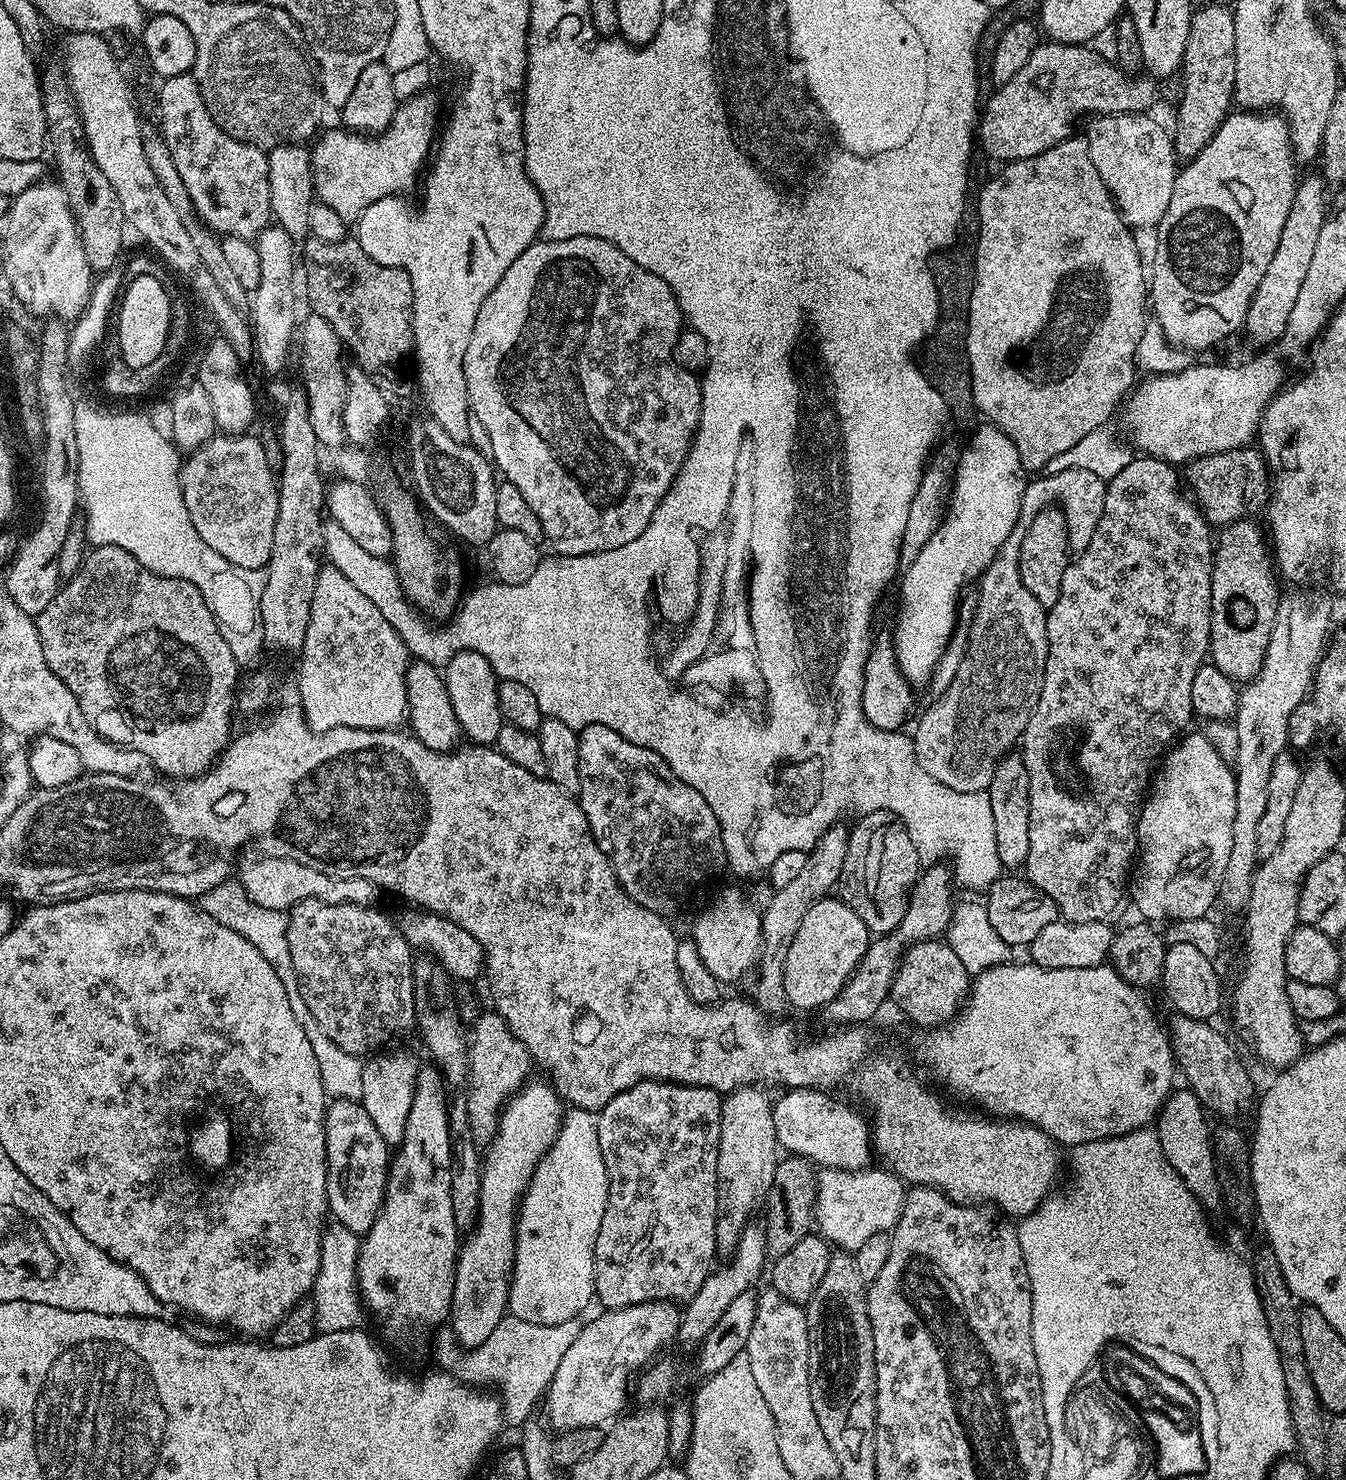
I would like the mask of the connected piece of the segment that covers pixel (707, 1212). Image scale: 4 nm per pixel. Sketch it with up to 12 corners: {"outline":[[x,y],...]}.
{"outline":[[721,1097],[600,1109],[605,1309],[686,1302],[718,1260]]}

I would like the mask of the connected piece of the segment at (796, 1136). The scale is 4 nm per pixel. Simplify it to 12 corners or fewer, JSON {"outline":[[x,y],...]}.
{"outline":[[835,1095],[775,1101],[776,1143],[813,1165],[859,1172],[870,1124]]}

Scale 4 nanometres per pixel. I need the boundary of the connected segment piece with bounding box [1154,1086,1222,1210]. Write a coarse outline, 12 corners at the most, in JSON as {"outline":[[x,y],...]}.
{"outline":[[1187,1086],[1154,1121],[1166,1162],[1205,1209],[1221,1207],[1209,1113]]}

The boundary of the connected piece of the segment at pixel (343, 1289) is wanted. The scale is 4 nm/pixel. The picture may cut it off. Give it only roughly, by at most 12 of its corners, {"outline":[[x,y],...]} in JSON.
{"outline":[[329,1223],[310,1293],[317,1333],[361,1327],[360,1241]]}

